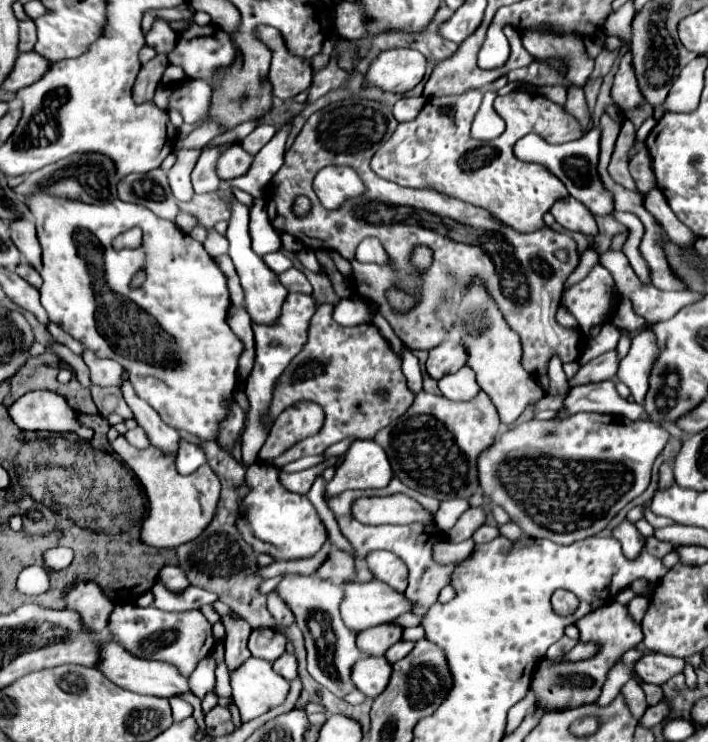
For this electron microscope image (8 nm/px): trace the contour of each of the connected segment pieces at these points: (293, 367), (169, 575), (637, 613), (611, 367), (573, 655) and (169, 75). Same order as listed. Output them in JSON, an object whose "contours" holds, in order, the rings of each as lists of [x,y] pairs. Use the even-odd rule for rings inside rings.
{"contours":[[[[320,304],[318,308],[316,308],[316,314],[312,316],[312,322],[310,322],[310,332],[308,332],[308,342],[306,342],[306,348],[292,360],[292,364],[286,368],[286,372],[282,374],[282,380],[278,380],[278,388],[276,388],[276,392],[274,392],[274,400],[272,400],[272,406],[270,406],[270,416],[266,418],[268,420],[268,426],[272,426],[272,422],[274,422],[274,416],[278,416],[282,410],[286,410],[288,406],[292,406],[292,404],[296,404],[296,402],[316,402],[322,410],[324,410],[324,416],[326,416],[326,422],[324,422],[324,426],[320,428],[320,432],[318,434],[314,434],[314,436],[310,436],[310,438],[306,438],[306,440],[302,440],[302,442],[298,442],[298,444],[294,444],[288,452],[284,452],[282,456],[278,456],[278,458],[274,458],[272,462],[266,462],[266,464],[272,464],[272,466],[278,466],[278,468],[282,468],[282,466],[286,466],[286,464],[290,464],[290,462],[294,462],[294,460],[298,460],[298,458],[302,458],[302,456],[312,456],[312,454],[324,454],[324,450],[328,448],[328,446],[332,446],[332,444],[336,444],[336,442],[340,442],[342,438],[346,438],[346,436],[356,436],[356,438],[374,438],[376,436],[376,432],[378,430],[382,430],[386,424],[390,424],[392,420],[396,420],[396,418],[400,418],[410,406],[412,406],[412,400],[414,400],[414,394],[408,390],[408,386],[406,386],[406,378],[404,378],[404,374],[402,374],[402,362],[400,362],[400,358],[392,352],[392,348],[390,348],[390,344],[386,342],[386,338],[380,334],[380,330],[374,326],[374,324],[358,324],[358,326],[340,326],[340,324],[336,324],[334,322],[334,318],[332,318],[332,304]]],[[[166,566],[158,574],[158,582],[162,582],[170,592],[180,594],[180,592],[184,592],[190,586],[186,574],[182,574],[182,572],[184,570],[180,570],[178,566]]],[[[636,598],[636,600],[632,600],[632,602],[628,604],[630,614],[634,616],[634,620],[642,622],[642,616],[646,614],[646,604],[648,604],[648,600],[640,600],[640,598]]],[[[608,350],[602,356],[590,360],[588,364],[580,366],[578,374],[568,382],[570,382],[570,386],[574,386],[574,384],[590,384],[590,382],[612,380],[616,376],[616,372],[618,372],[618,364],[620,364],[618,352],[616,350]]],[[[578,642],[578,644],[572,648],[570,654],[562,656],[562,660],[582,660],[582,658],[586,658],[586,656],[592,656],[594,650],[596,650],[596,648],[594,648],[592,644],[582,644],[582,642]]],[[[168,66],[166,70],[164,70],[164,74],[162,74],[162,82],[166,84],[166,86],[170,86],[170,84],[176,84],[176,82],[180,82],[182,78],[186,78],[186,74],[180,70],[180,68],[176,68],[176,66]]]]}

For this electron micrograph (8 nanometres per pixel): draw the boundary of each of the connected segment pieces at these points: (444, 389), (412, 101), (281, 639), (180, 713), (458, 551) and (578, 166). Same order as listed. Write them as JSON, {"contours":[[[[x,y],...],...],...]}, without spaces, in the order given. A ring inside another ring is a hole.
{"contours":[[[[462,366],[458,372],[438,380],[438,386],[440,386],[440,392],[454,402],[468,402],[480,392],[476,376],[468,366]]],[[[420,96],[420,98],[402,98],[394,104],[392,112],[394,112],[398,122],[408,122],[408,120],[414,120],[420,114],[424,104],[426,104],[424,96]]],[[[256,628],[248,638],[248,650],[256,658],[274,662],[286,652],[286,636],[272,628]]],[[[174,696],[170,698],[170,706],[172,706],[172,712],[174,712],[174,720],[184,720],[192,714],[192,704],[188,704],[186,700]]],[[[471,538],[458,544],[446,540],[434,545],[434,559],[440,564],[463,560],[472,552],[474,547],[475,543]]],[[[592,128],[588,130],[580,140],[574,142],[566,142],[562,146],[550,146],[548,142],[544,142],[540,136],[530,134],[524,136],[516,146],[514,152],[520,160],[526,162],[540,162],[542,166],[550,168],[550,172],[554,172],[568,188],[568,192],[580,200],[582,204],[586,204],[590,208],[590,212],[594,216],[606,216],[614,212],[614,196],[604,188],[600,176],[598,176],[598,154],[600,154],[600,128]]]]}

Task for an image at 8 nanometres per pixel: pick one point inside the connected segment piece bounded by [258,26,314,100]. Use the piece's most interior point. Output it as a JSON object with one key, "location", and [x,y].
{"location":[289,75]}

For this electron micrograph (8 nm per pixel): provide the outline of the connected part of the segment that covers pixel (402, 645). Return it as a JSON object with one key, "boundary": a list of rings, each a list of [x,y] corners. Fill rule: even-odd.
{"boundary":[[[400,640],[398,644],[394,644],[384,656],[390,660],[390,662],[398,662],[400,658],[404,658],[412,648],[414,648],[416,642],[410,642],[410,640]]]}

